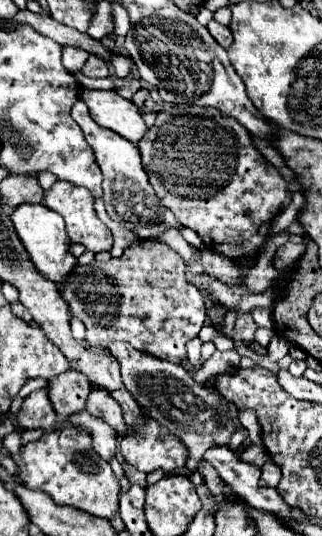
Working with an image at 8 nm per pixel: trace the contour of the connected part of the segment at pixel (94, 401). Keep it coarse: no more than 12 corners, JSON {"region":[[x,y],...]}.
{"region":[[91,387],[85,409],[109,423],[127,431],[119,403],[103,387]]}

